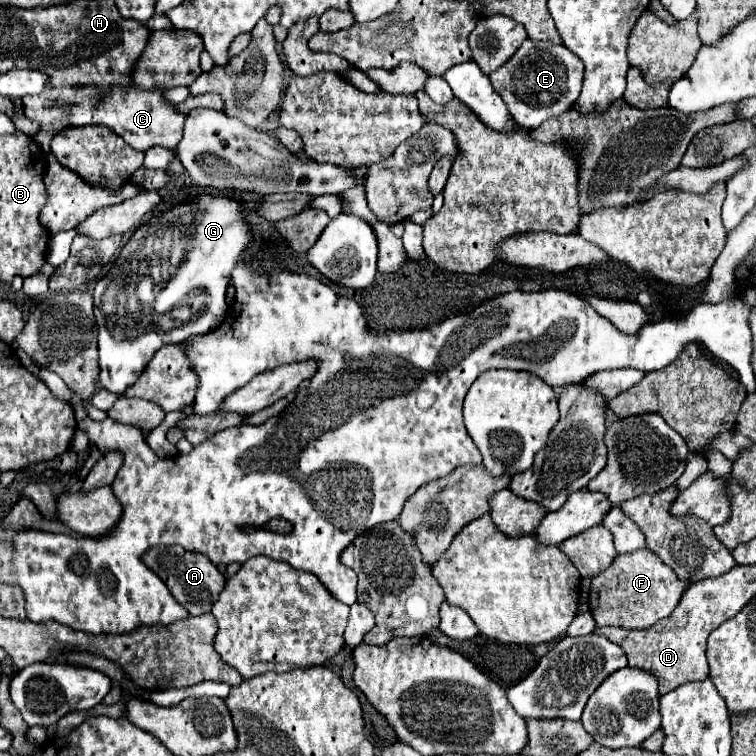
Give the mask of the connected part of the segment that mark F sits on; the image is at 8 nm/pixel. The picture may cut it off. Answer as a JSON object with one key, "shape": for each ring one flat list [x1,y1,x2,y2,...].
{"shape":[[647,549,633,553,619,553,613,563,591,579,589,607,597,627,623,627,623,629,647,629,657,621,671,615,677,607,687,583]]}

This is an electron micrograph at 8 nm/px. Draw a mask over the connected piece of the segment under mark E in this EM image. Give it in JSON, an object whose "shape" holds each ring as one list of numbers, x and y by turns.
{"shape":[[527,39,505,65,489,75,489,79,507,103,513,119,525,129,537,129,543,121,557,117,575,105,575,99,581,93,583,71,583,61,579,61,565,45]]}

